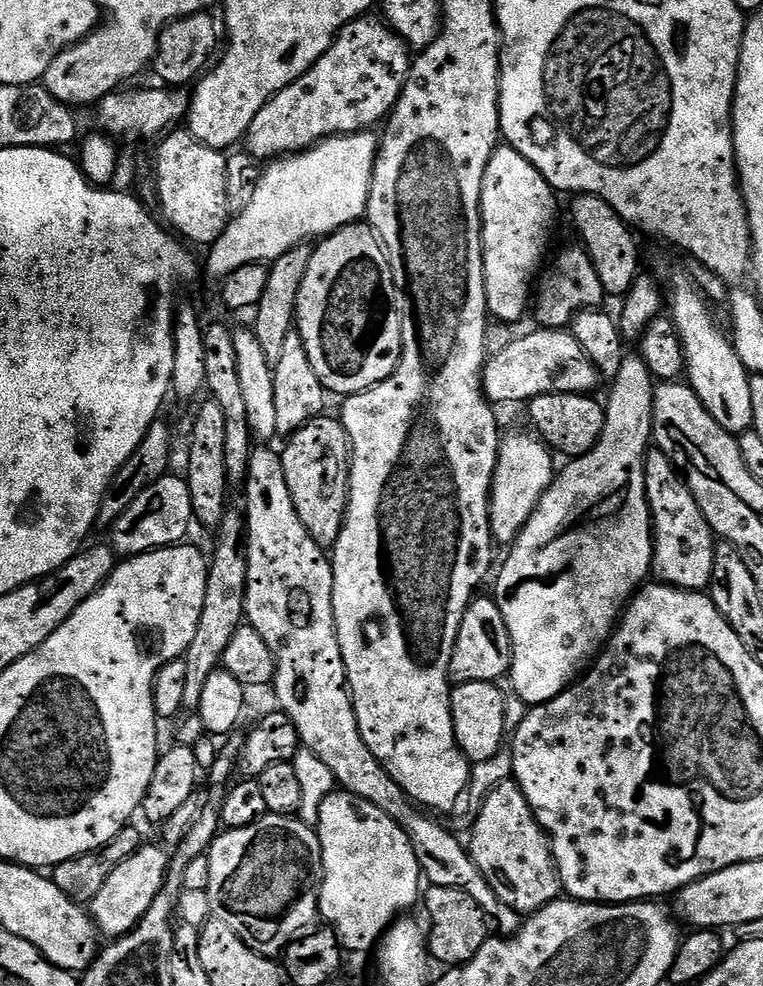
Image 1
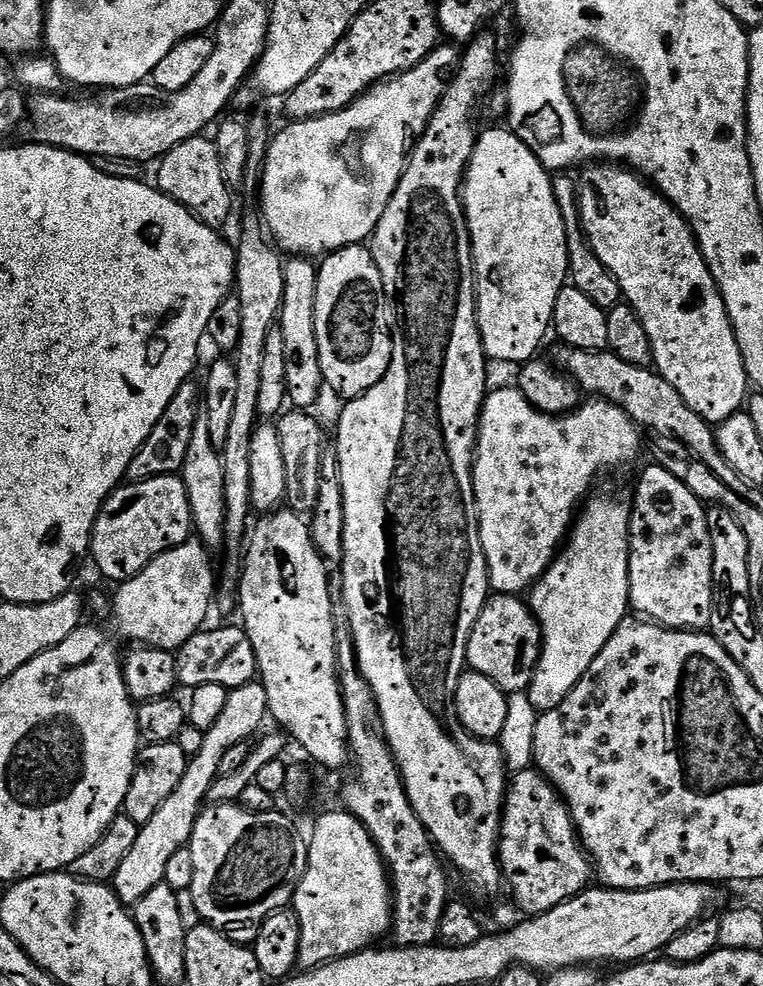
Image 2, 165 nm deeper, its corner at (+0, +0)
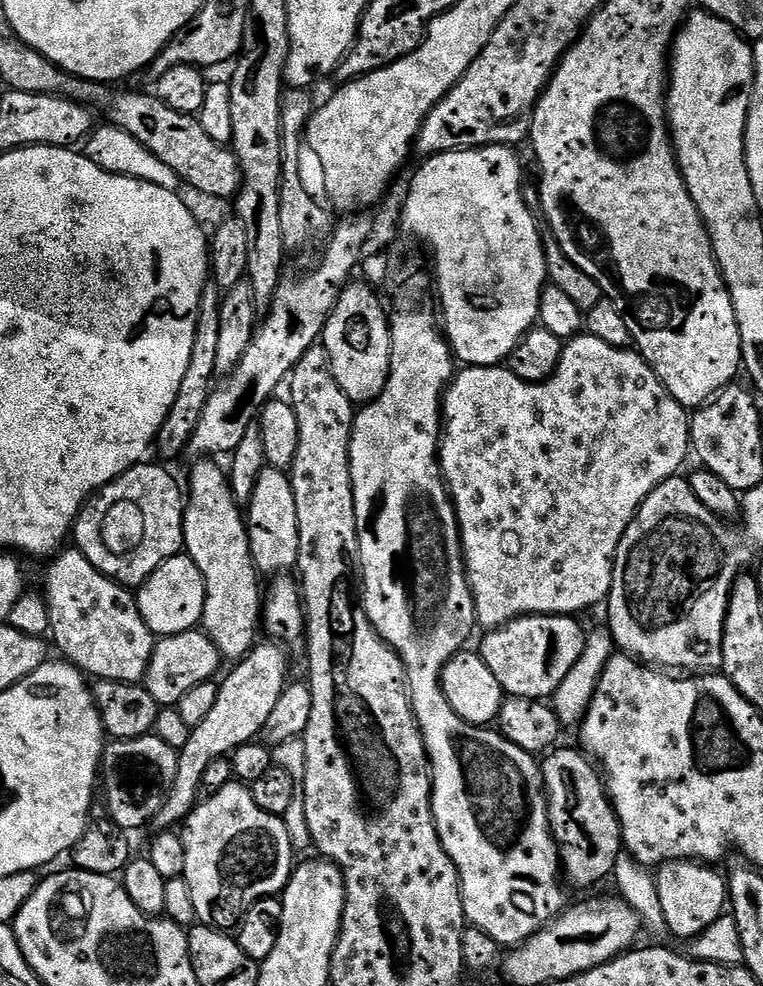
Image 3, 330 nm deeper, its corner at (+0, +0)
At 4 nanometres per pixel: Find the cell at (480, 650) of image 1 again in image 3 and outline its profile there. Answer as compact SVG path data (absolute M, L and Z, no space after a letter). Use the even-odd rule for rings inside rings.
M575 615L520 616L500 628L485 631L478 651L494 678L498 678L498 686L502 686L509 697L547 701L555 696L558 686L562 686L574 662L582 658L586 628L576 620L579 619Z

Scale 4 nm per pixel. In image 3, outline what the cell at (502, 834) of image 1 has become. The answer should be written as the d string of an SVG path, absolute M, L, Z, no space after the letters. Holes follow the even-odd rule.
M575 747L559 748L549 751L542 760L544 797L548 799L552 837L560 846L562 872L567 883L569 880L580 888L588 888L612 876L622 854L620 819L616 817L599 767Z

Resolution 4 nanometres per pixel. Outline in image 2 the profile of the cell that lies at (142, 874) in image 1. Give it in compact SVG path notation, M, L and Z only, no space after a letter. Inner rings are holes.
M253 682L229 691L222 715L218 717L218 722L214 722L214 726L206 729L202 738L202 750L198 750L198 754L190 757L186 774L182 774L182 782L178 782L174 794L170 794L166 802L162 802L158 814L154 814L150 822L140 825L138 842L134 842L134 850L126 854L122 866L118 866L118 874L114 874L114 878L110 881L112 891L125 906L136 904L138 898L144 897L149 890L154 890L154 886L164 883L166 862L170 862L173 854L178 854L178 850L191 841L192 831L205 807L210 786L220 775L218 765L222 762L226 750L230 750L230 746L251 741L261 731L260 723L266 720L267 716L268 699L263 684Z

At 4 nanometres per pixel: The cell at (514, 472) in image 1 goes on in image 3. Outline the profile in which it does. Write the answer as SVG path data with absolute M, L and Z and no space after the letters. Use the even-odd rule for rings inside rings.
M587 334L573 336L567 341L562 350L562 358L558 362L558 366L554 370L554 374L548 380L544 380L541 384L531 384L522 378L518 378L506 366L489 366L486 368L478 368L475 366L465 367L463 370L457 371L453 375L451 384L448 385L448 391L442 397L442 435L440 438L440 473L444 476L444 482L448 485L448 492L452 495L452 504L456 507L456 517L460 523L460 544L464 548L464 566L468 570L468 585L472 588L472 597L474 598L474 606L476 607L476 623L481 629L491 630L500 628L506 622L516 620L520 616L570 616L573 614L581 614L587 608L592 608L595 604L603 605L608 599L608 591L612 588L612 571L614 570L614 562L616 561L616 551L622 542L622 534L626 534L626 530L630 526L630 522L636 516L636 511L642 506L642 502L648 497L653 490L662 482L666 482L670 477L677 475L684 464L684 459L690 456L690 445L692 442L692 425L690 423L689 409L684 408L677 402L674 397L666 390L666 386L662 386L662 382L658 378L658 374L654 374L654 370L639 352L632 348L619 348L618 346L610 346L606 342L600 341Z

